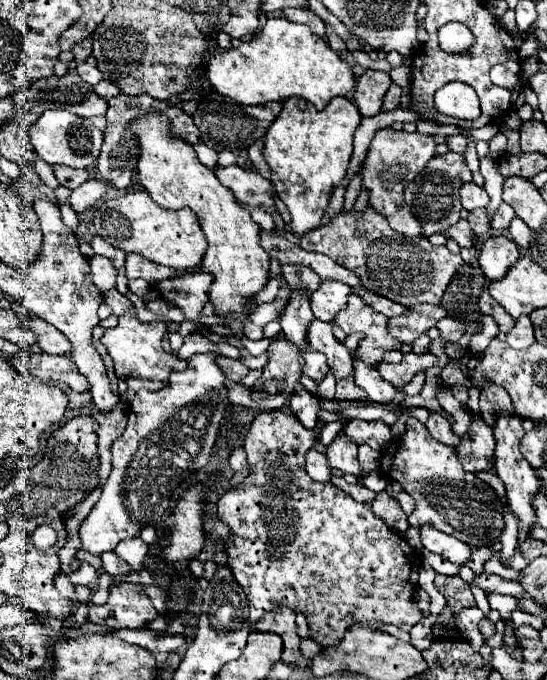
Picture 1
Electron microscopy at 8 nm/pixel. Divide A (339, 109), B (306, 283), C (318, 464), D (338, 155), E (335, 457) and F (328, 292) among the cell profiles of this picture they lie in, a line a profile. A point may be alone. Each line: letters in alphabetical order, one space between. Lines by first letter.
A D
B
C
E
F

